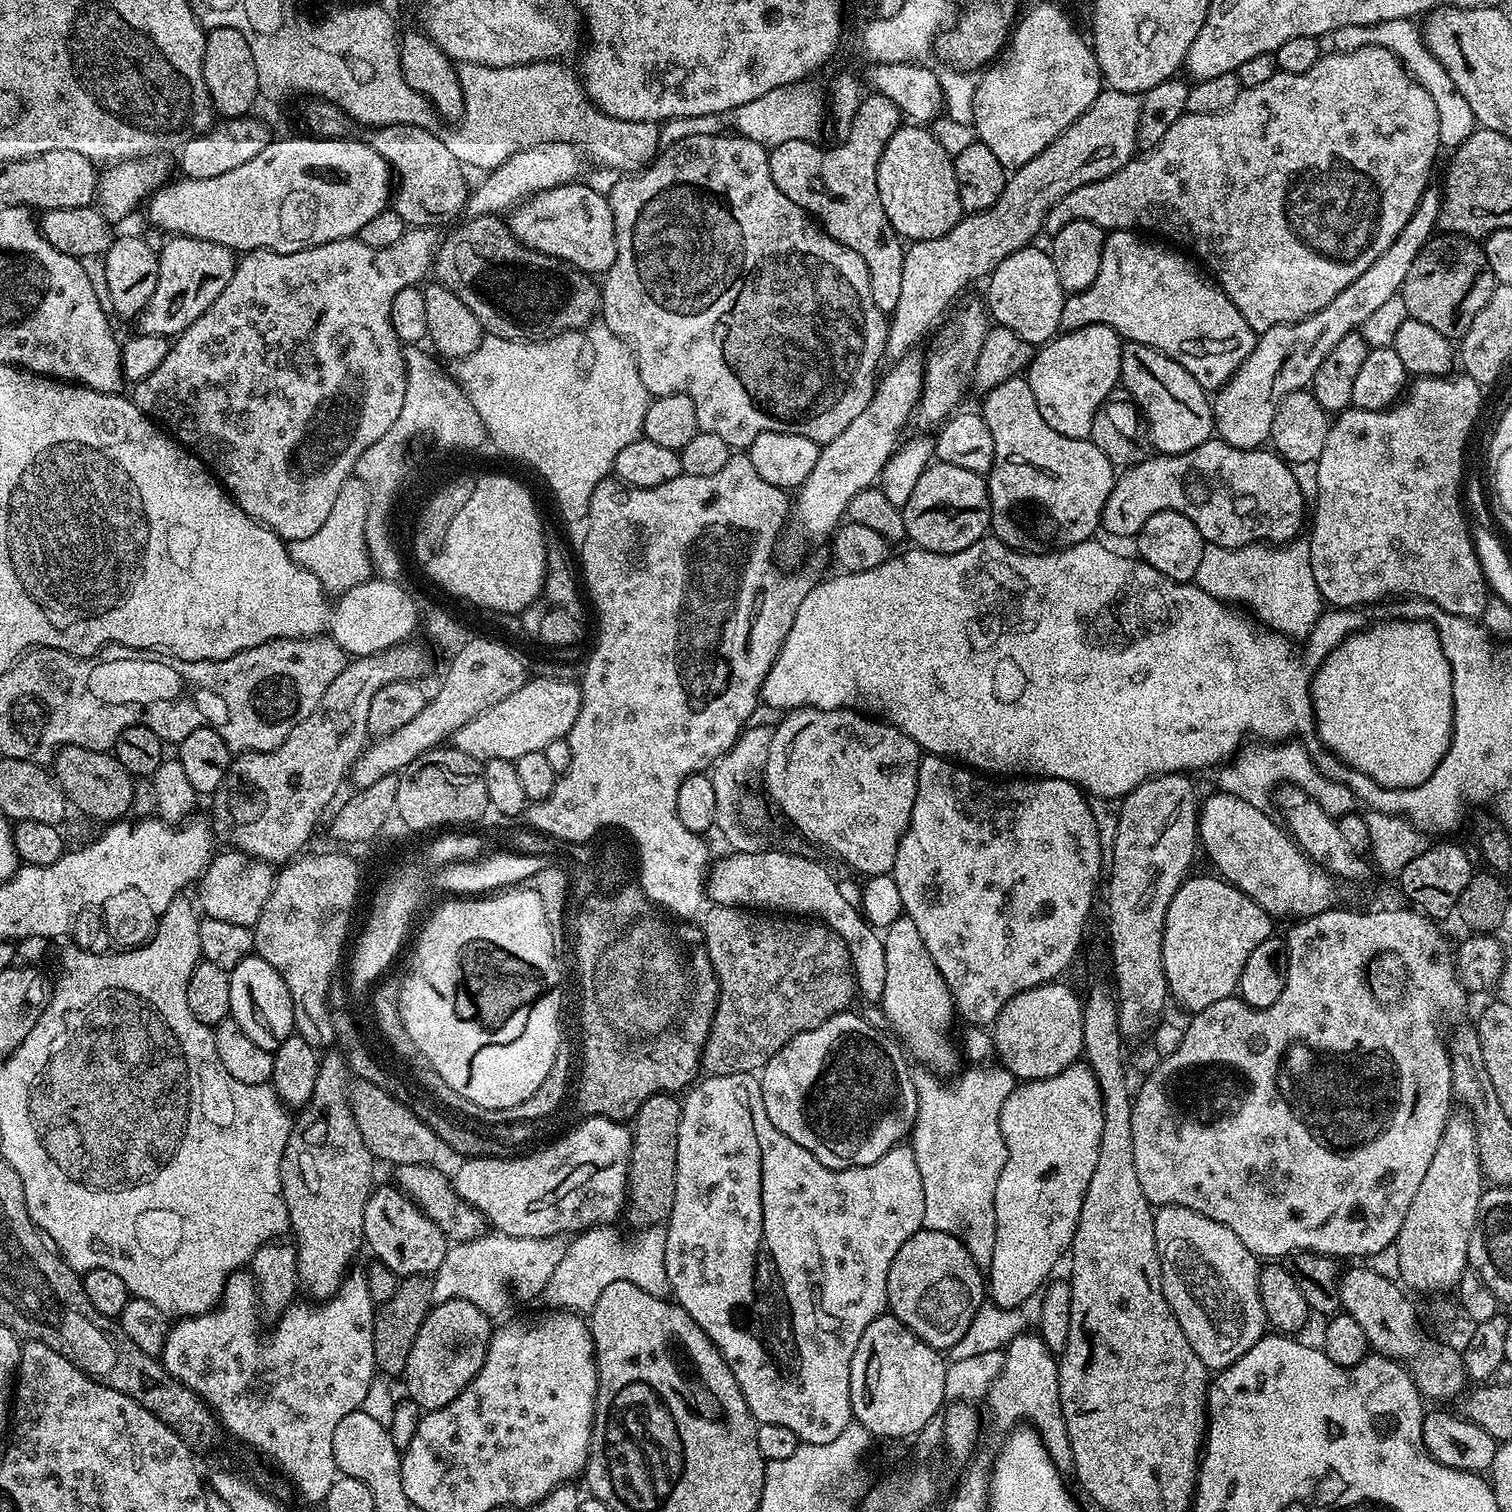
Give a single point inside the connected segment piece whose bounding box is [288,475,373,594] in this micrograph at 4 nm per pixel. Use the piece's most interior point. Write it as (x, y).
(336, 554)

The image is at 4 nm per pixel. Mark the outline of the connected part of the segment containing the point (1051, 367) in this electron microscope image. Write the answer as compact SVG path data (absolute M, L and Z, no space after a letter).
M1086 324L1073 332L1061 331L1033 355L1026 369L1026 379L1030 390L1034 390L1034 402L1038 402L1038 414L1046 418L1046 426L1066 434L1066 438L1089 439L1092 423L1098 406L1117 391L1120 384L1120 350L1122 337L1110 326Z

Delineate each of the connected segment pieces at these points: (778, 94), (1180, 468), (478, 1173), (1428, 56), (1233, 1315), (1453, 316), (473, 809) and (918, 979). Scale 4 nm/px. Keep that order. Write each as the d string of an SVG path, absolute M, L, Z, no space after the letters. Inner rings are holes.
M815 79L799 80L797 84L787 84L781 88L754 98L754 102L734 106L734 110L714 114L694 114L678 116L675 120L665 120L660 124L660 142L667 146L682 142L682 138L695 136L719 136L725 130L731 130L740 136L749 136L754 142L771 150L782 142L791 140L819 141L820 131L826 128L826 88L815 84Z
M1213 438L1202 442L1194 450L1186 450L1182 454L1165 456L1149 455L1147 460L1136 464L1133 468L1125 468L1117 475L1116 484L1112 487L1110 498L1106 498L1106 506L1100 519L1103 531L1112 536L1135 537L1140 527L1150 518L1150 514L1162 510L1184 512L1194 526L1198 526L1198 534L1202 534L1205 545L1217 548L1241 548L1247 544L1267 542L1272 546L1287 544L1301 535L1300 523L1305 523L1306 497L1298 486L1292 473L1292 467L1283 456L1267 447L1235 448L1225 440Z
M589 1116L573 1132L561 1140L532 1152L529 1156L473 1156L463 1161L456 1176L451 1177L456 1193L484 1215L485 1221L495 1231L518 1238L546 1238L579 1234L611 1225L611 1220L621 1219L626 1208L628 1191L628 1163L632 1157L632 1137L627 1123L607 1120L605 1116Z
M1405 18L1372 24L1368 28L1366 26L1342 26L1332 33L1331 47L1336 50L1353 52L1354 49L1365 48L1368 44L1378 44L1393 52L1400 59L1401 64L1407 68L1408 73L1423 86L1426 94L1430 94L1430 98L1434 98L1434 106L1438 106L1440 143L1445 149L1454 150L1459 144L1466 142L1466 138L1470 138L1470 134L1476 131L1478 125L1466 98L1462 98L1462 94L1456 89L1454 82L1450 82L1450 74L1446 72L1442 62L1438 62L1434 58L1434 54L1424 43L1424 37L1418 31L1417 25L1415 28L1412 24L1415 23L1411 19Z
M1166 1204L1154 1212L1154 1242L1160 1259L1160 1285L1166 1302L1186 1334L1186 1342L1210 1370L1228 1368L1250 1350L1266 1334L1266 1321L1260 1297L1261 1261L1238 1239L1234 1230L1226 1230L1222 1222L1206 1218L1189 1208Z
M1436 234L1418 258L1414 258L1398 295L1404 300L1411 319L1426 322L1426 326L1443 336L1459 338L1470 330L1470 322L1478 318L1482 306L1490 302L1496 285L1494 270L1490 270L1490 262L1486 262L1484 249L1473 237Z
M437 746L414 758L399 773L395 815L412 832L431 833L449 826L468 826L471 820L488 811L483 763L462 750Z
M899 916L889 928L883 929L882 939L886 950L886 990L882 994L879 1007L884 1009L887 1027L893 1028L891 1031L895 1039L907 1049L913 1061L921 1060L924 1063L921 1065L932 1070L939 1070L941 1073L950 1071L956 1064L956 1052L958 1056L957 1045L955 1048L951 1038L948 1037L948 1031L952 1028L952 1016L954 1020L952 995L938 966L934 966L934 958L930 958L930 950L926 950L918 934L918 926L914 926L909 916Z

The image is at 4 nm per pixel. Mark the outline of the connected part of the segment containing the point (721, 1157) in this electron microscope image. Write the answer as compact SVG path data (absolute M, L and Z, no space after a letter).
M743 1072L742 1074L726 1074L725 1076L705 1075L703 1079L695 1086L687 1089L686 1095L683 1097L683 1099L685 1098L684 1105L678 1109L680 1121L676 1135L678 1138L678 1170L676 1171L676 1189L674 1190L674 1210L669 1214L666 1221L668 1229L666 1234L666 1278L670 1278L672 1296L675 1303L679 1304L682 1310L686 1310L686 1314L690 1314L690 1318L694 1318L694 1322L698 1322L698 1326L702 1326L702 1330L710 1338L710 1342L722 1354L726 1366L730 1366L730 1370L734 1374L734 1382L738 1382L738 1386L746 1398L746 1406L750 1406L750 1414L756 1419L757 1424L786 1426L789 1430L794 1430L794 1434L800 1441L806 1443L831 1442L834 1438L838 1438L848 1424L853 1423L852 1403L850 1402L850 1362L854 1362L854 1350L858 1350L858 1341L862 1339L862 1334L866 1334L866 1326L870 1326L870 1322L874 1322L874 1318L885 1315L888 1306L890 1262L894 1262L894 1254L898 1254L898 1250L902 1250L902 1242L906 1242L906 1238L910 1238L924 1227L926 1194L922 1190L922 1174L918 1174L918 1162L914 1162L911 1147L907 1143L901 1142L886 1154L882 1154L882 1158L878 1158L878 1162L870 1162L870 1166L827 1168L822 1166L822 1162L818 1162L818 1158L814 1158L814 1154L810 1154L810 1150L802 1150L802 1146L798 1146L798 1142L786 1138L786 1134L782 1134L774 1126L774 1122L770 1122L770 1118L766 1114L766 1106L762 1102L759 1079L753 1073Z

